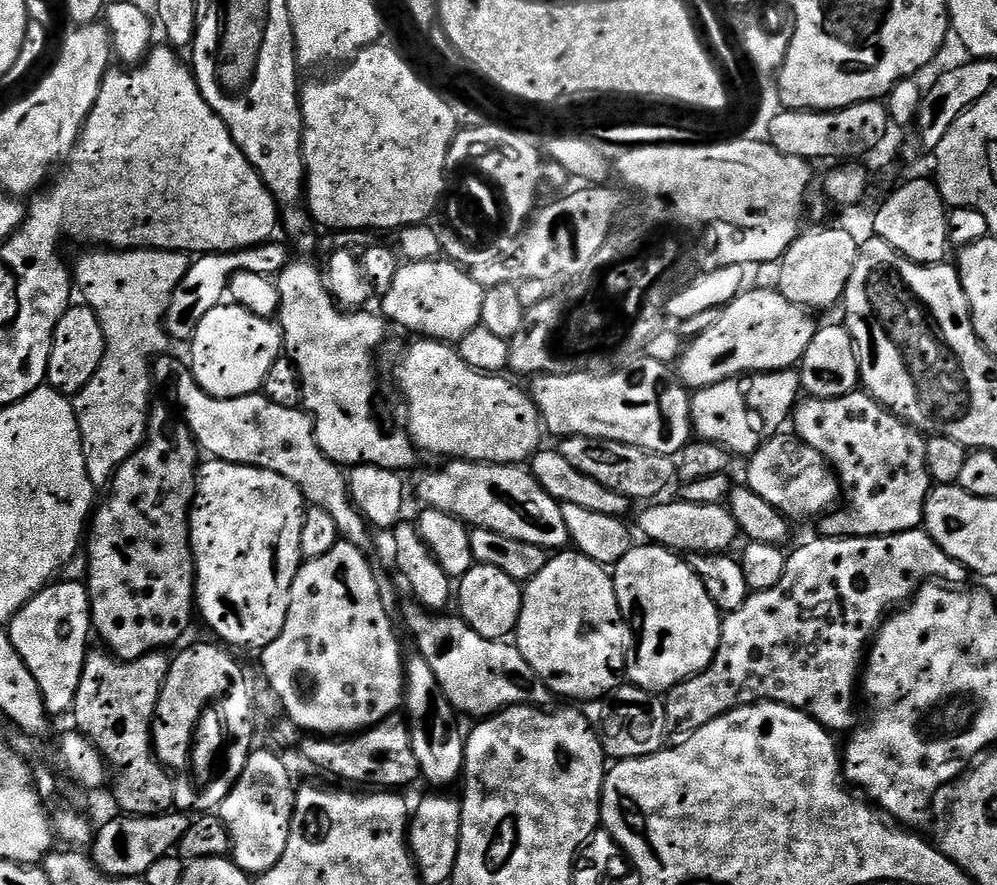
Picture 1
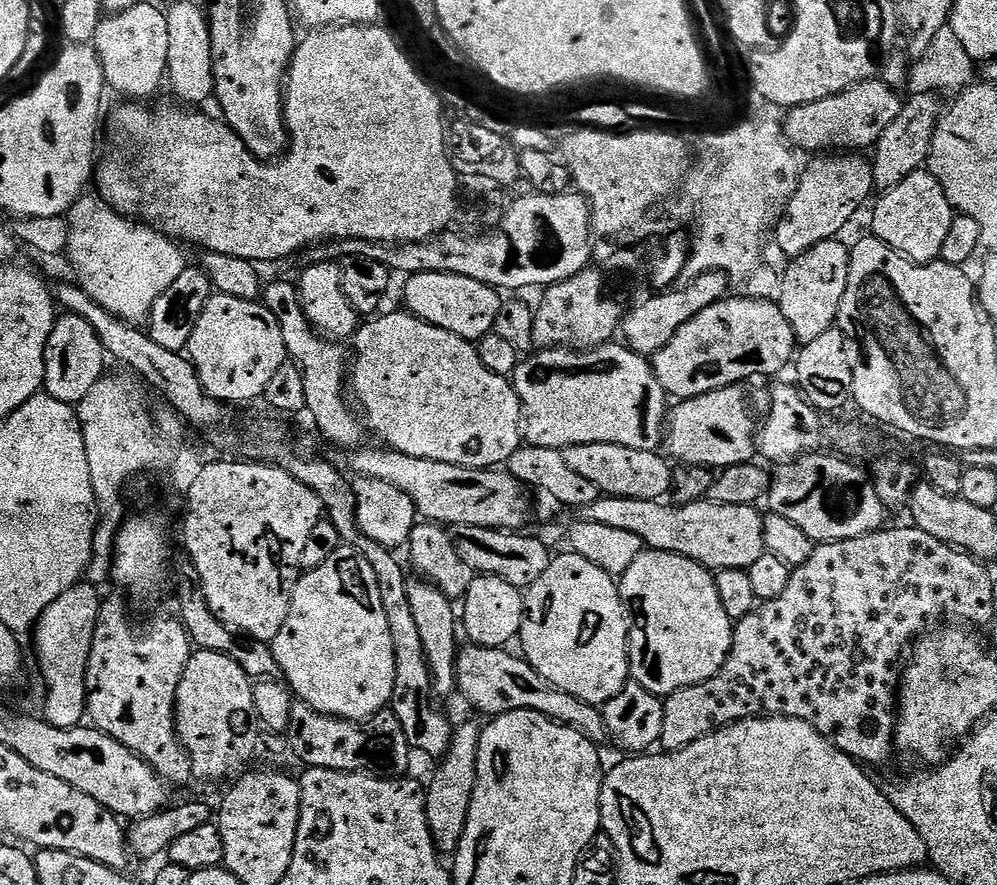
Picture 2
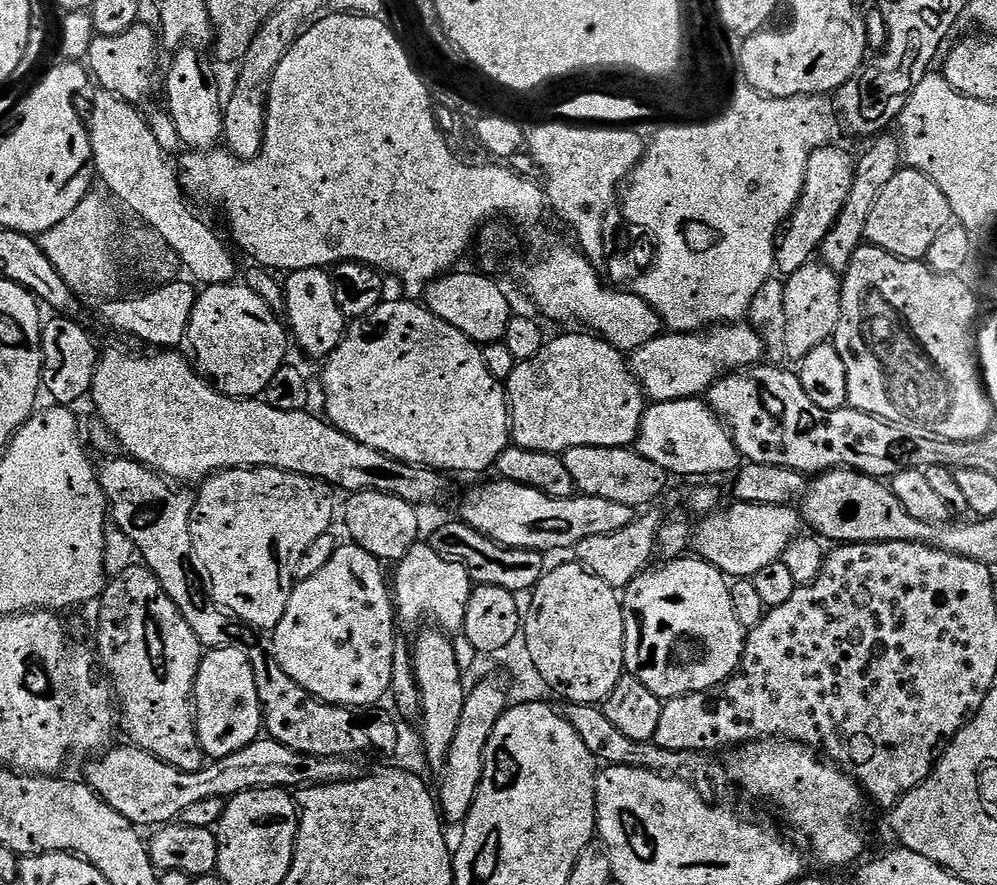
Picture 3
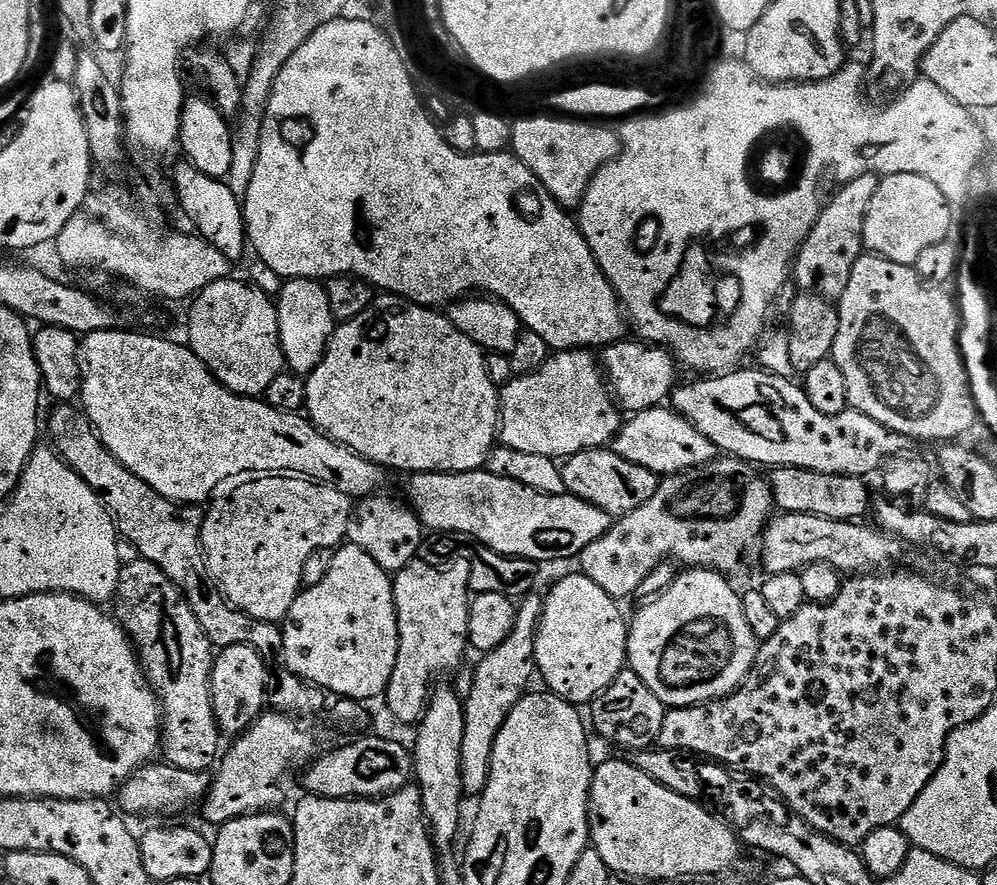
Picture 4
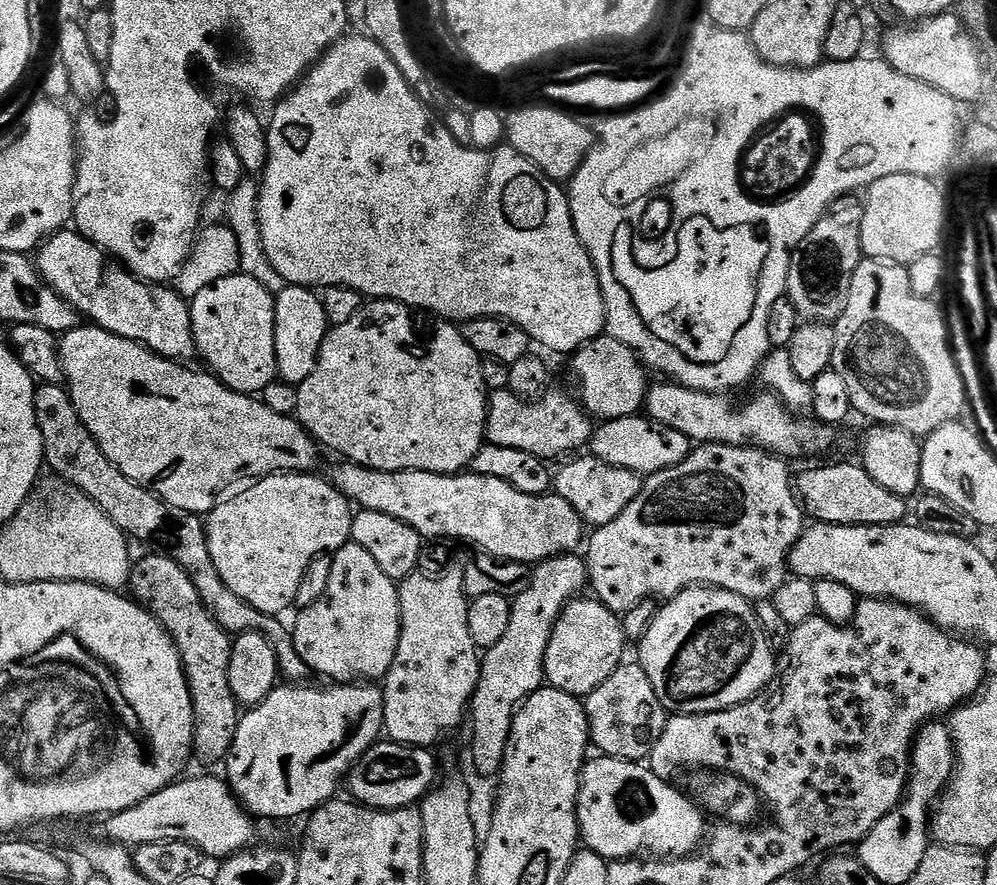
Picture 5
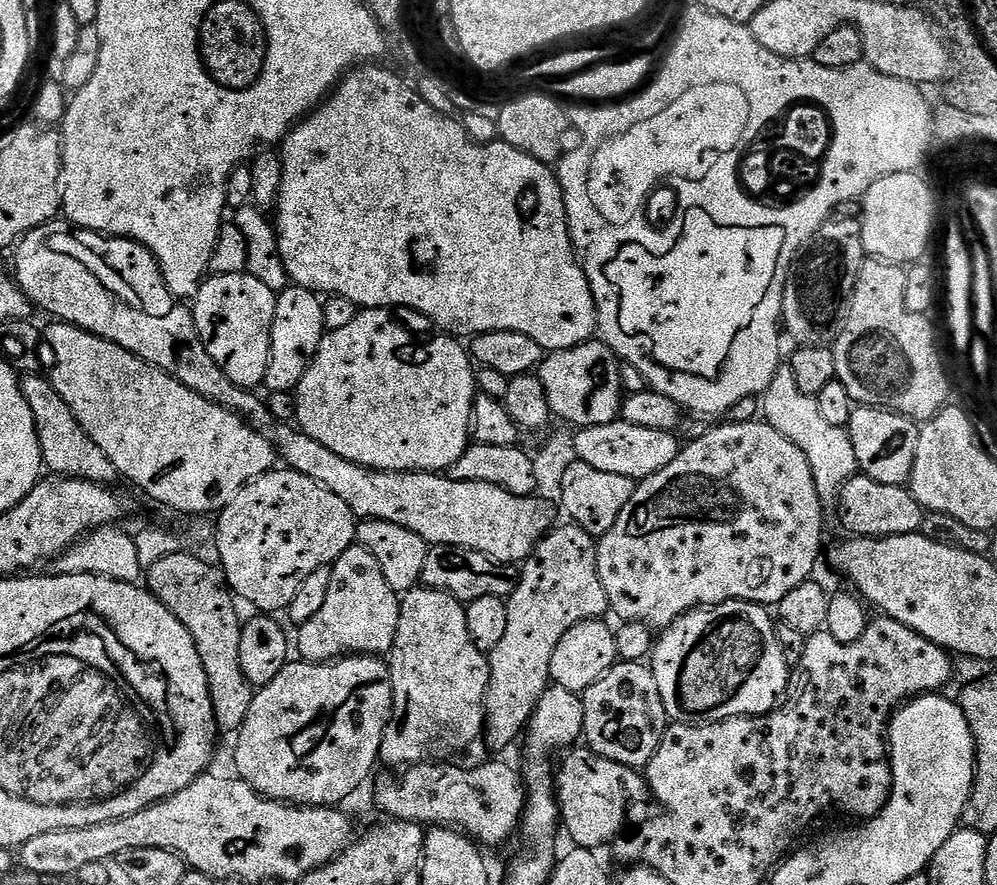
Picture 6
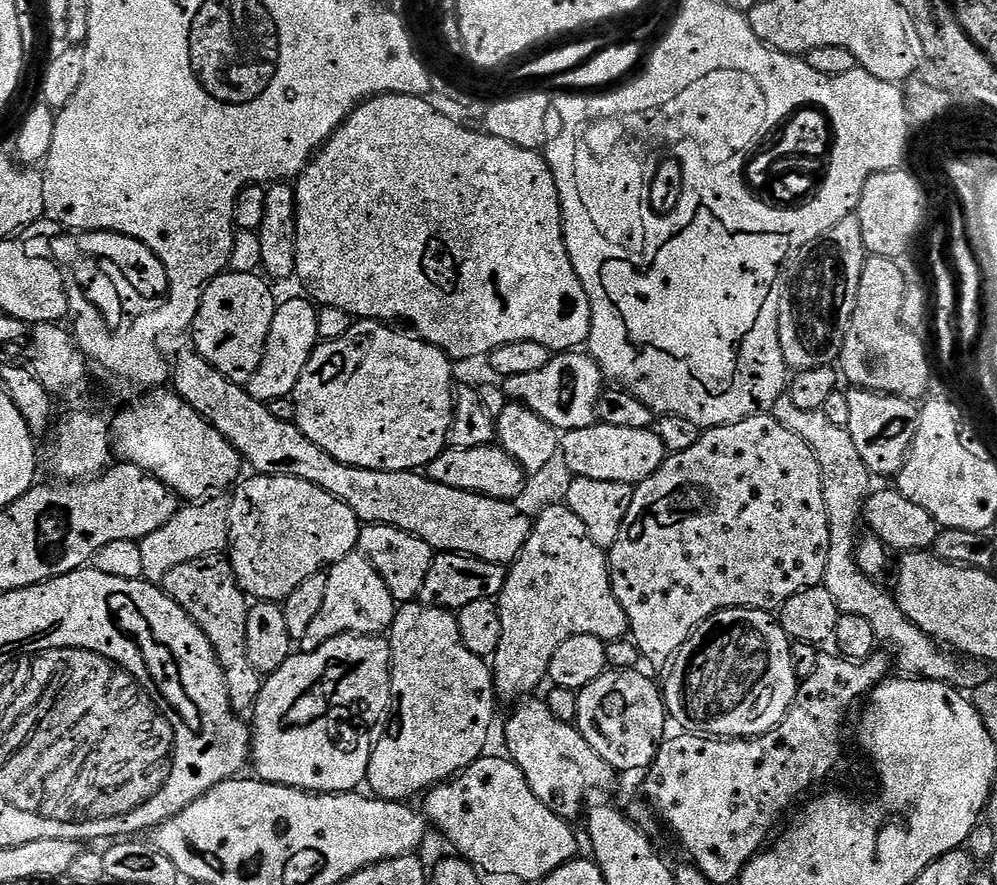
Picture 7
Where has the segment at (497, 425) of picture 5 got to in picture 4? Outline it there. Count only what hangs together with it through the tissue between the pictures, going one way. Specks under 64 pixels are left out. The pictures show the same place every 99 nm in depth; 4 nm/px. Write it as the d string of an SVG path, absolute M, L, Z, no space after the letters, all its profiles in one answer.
M569 348L567 350L556 350L548 357L548 361L542 365L538 370L533 372L526 372L523 374L513 375L511 382L500 388L500 430L498 433L498 440L505 448L513 448L522 454L542 454L549 456L551 460L560 462L569 456L585 452L591 448L603 448L611 445L615 441L616 433L622 427L622 412L618 407L617 401L614 399L609 385L606 383L605 373L602 371L601 365L598 363L591 351L582 348Z

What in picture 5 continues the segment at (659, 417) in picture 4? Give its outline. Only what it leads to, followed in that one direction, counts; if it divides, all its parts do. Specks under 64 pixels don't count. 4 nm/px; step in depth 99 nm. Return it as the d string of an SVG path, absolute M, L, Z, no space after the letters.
M640 414L603 421L593 431L590 441L591 455L610 466L622 466L622 470L637 472L642 478L678 466L678 462L682 462L692 453L693 447L693 441L688 440L686 434L662 428Z

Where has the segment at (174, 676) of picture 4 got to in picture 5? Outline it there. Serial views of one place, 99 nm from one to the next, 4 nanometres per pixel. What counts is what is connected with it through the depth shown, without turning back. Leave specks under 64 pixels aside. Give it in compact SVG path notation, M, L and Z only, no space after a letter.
M150 554L146 558L135 561L132 573L128 579L131 599L142 605L155 620L160 621L165 630L172 635L176 649L180 651L180 661L184 664L184 673L188 676L188 689L192 695L192 705L196 715L196 733L192 739L195 759L205 760L208 764L216 764L225 759L232 749L234 734L240 725L242 715L241 705L230 688L230 658L233 637L208 612L208 607L202 602L190 574L178 562L174 562L167 554Z

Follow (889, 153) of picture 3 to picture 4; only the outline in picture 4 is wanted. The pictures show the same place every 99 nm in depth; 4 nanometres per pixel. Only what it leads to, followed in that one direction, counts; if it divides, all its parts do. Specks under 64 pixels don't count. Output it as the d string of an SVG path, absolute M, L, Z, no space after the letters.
M875 174L859 176L847 181L844 188L832 201L825 203L820 210L820 217L814 222L810 234L800 243L794 261L794 284L808 294L815 294L823 300L839 301L846 290L846 282L850 282L850 270L854 270L854 262L865 251L864 219L870 206L870 198L878 190L881 177Z

